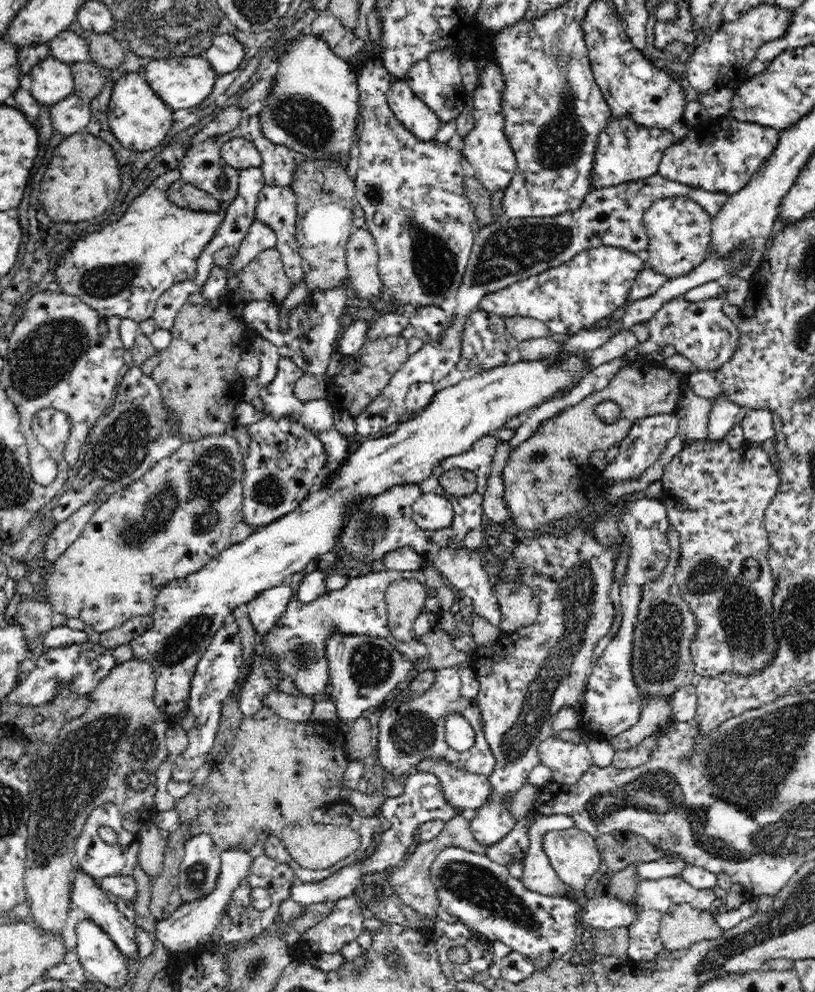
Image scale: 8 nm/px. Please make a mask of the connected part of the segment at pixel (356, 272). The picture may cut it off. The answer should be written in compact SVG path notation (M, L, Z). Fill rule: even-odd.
M365 227L357 228L349 236L345 255L355 296L368 300L380 295L383 286L378 276L378 247L372 233Z

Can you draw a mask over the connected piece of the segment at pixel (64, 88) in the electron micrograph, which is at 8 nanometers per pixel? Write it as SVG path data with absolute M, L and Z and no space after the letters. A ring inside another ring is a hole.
M52 56L38 62L29 72L32 96L48 108L73 94L74 79L70 64Z

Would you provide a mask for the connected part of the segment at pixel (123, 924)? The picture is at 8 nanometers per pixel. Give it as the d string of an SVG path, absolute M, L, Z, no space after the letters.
M76 868L74 870L76 878L71 888L71 900L90 917L89 920L108 933L126 960L139 957L134 936L136 926L120 912L118 903L99 887L99 882Z

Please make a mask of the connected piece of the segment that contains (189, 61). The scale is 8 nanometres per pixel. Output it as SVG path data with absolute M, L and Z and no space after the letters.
M178 57L172 60L151 60L141 71L151 90L173 110L192 108L208 98L218 74L210 61L202 57Z

